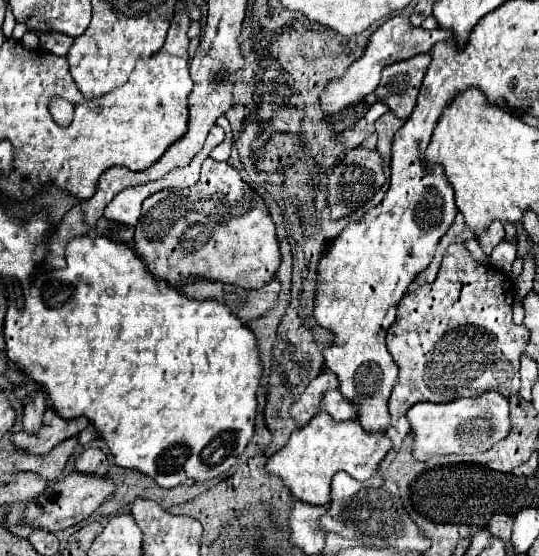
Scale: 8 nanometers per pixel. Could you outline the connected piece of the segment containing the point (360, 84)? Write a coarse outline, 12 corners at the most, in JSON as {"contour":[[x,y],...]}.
{"contour":[[406,16],[386,20],[342,80],[326,86],[322,110],[338,112],[376,90],[382,68],[452,38]]}

